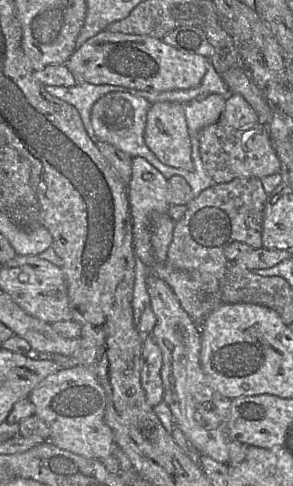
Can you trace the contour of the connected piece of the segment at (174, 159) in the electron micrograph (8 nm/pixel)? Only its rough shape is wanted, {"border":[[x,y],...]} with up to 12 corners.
{"border":[[151,104],[144,140],[160,162],[192,172],[183,104]]}

